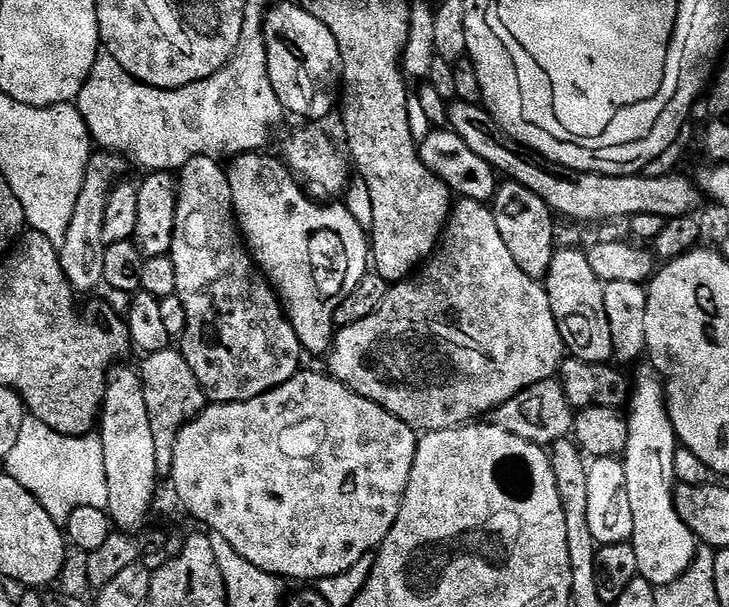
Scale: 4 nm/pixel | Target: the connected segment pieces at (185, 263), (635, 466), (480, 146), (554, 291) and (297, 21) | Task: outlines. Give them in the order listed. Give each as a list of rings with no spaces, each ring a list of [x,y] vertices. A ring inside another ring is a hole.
[[[205,156],[194,158],[184,168],[178,172],[178,187],[176,189],[176,221],[172,231],[172,246],[170,255],[174,262],[174,278],[176,279],[176,297],[182,302],[186,310],[186,330],[179,341],[179,351],[183,352],[190,370],[194,370],[194,378],[202,386],[205,397],[214,404],[237,404],[246,402],[250,398],[258,398],[294,378],[297,372],[301,371],[300,356],[302,349],[298,334],[294,334],[294,326],[288,321],[284,314],[284,309],[280,303],[279,296],[276,295],[271,284],[268,283],[263,272],[256,267],[256,262],[252,258],[252,253],[248,251],[243,235],[236,223],[236,211],[232,205],[232,191],[228,174],[223,163],[211,160]]]
[[[641,363],[636,370],[636,380],[634,376],[626,405],[628,437],[622,457],[626,495],[630,497],[630,514],[634,514],[630,543],[634,558],[638,558],[640,576],[661,589],[680,578],[696,561],[698,541],[690,526],[678,518],[678,510],[674,506],[674,492],[678,483],[674,454],[678,441],[668,413],[664,381],[651,363]]]
[[[455,99],[448,106],[448,128],[482,162],[486,162],[501,177],[520,183],[533,191],[557,217],[581,220],[584,224],[600,224],[603,220],[623,220],[638,215],[658,215],[665,222],[695,213],[702,201],[702,193],[691,179],[681,174],[650,178],[645,174],[635,176],[603,176],[597,172],[561,170],[551,162],[537,162],[523,144],[509,140],[488,109],[470,102]],[[540,163],[540,164],[535,164]]]
[[[561,247],[554,252],[546,277],[550,310],[558,322],[558,334],[562,334],[567,355],[573,360],[607,364],[613,359],[614,338],[610,338],[610,322],[606,319],[604,285],[583,251]]]
[[[273,3],[267,14],[264,15],[264,41],[266,42],[266,58],[270,70],[270,82],[274,86],[274,94],[282,102],[285,113],[301,116],[304,122],[320,122],[332,112],[338,104],[338,93],[341,91],[341,65],[338,45],[334,35],[318,18],[308,13],[299,3]]]

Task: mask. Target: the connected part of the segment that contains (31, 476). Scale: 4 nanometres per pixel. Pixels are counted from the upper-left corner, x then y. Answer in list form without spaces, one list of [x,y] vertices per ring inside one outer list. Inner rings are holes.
[[[25,418],[22,422],[22,430],[18,433],[18,442],[14,450],[10,450],[6,461],[7,475],[13,476],[26,490],[34,494],[34,498],[58,522],[66,522],[70,514],[78,506],[94,506],[95,508],[107,509],[108,495],[106,494],[106,462],[102,454],[102,442],[99,435],[89,434],[86,436],[63,436],[50,426],[46,426],[35,418]]]

